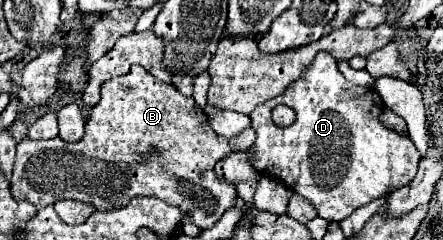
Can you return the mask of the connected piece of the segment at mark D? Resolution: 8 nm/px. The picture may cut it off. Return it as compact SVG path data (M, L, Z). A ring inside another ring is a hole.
M320 51L282 95L250 113L252 129L256 131L250 163L258 173L278 177L294 193L312 201L322 219L342 221L354 209L374 197L388 195L416 175L420 153L408 135L390 133L380 125L382 107L382 99L374 89L346 81L336 67L336 59ZM276 105L294 109L296 121L290 127L274 125L272 109Z

